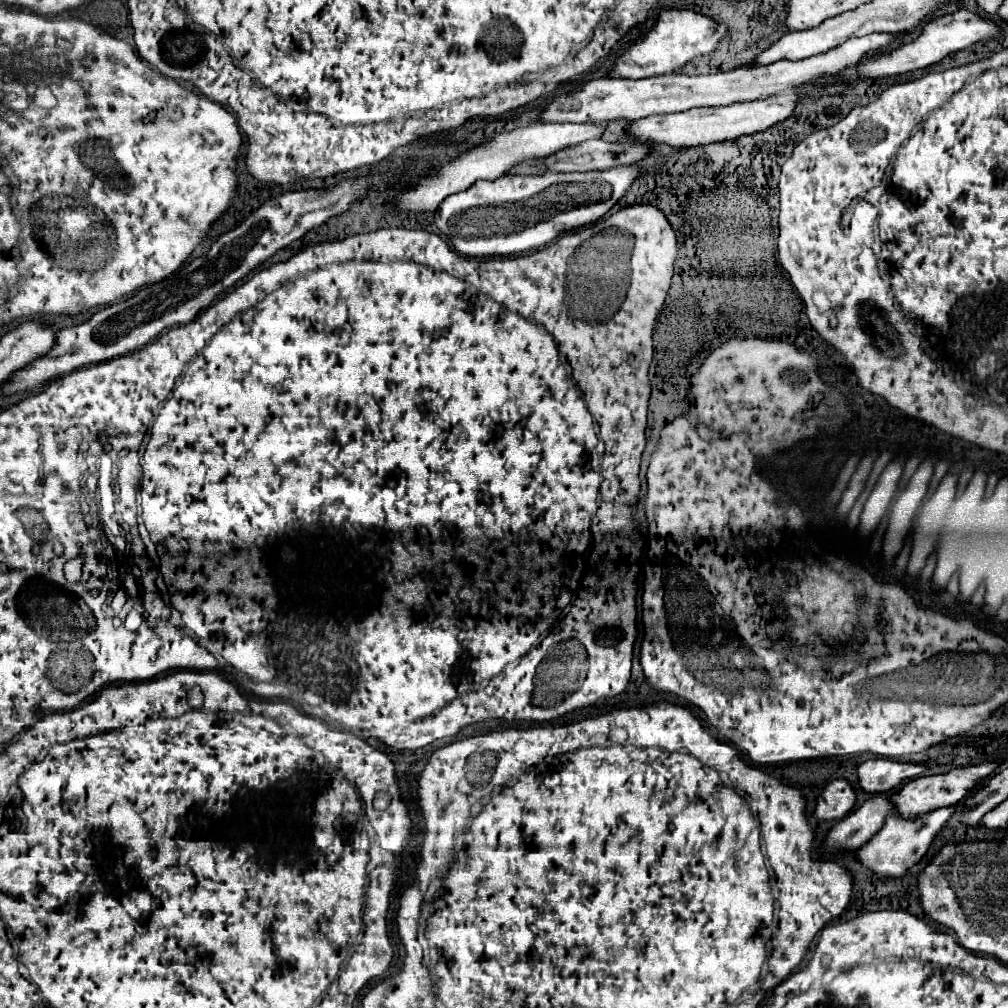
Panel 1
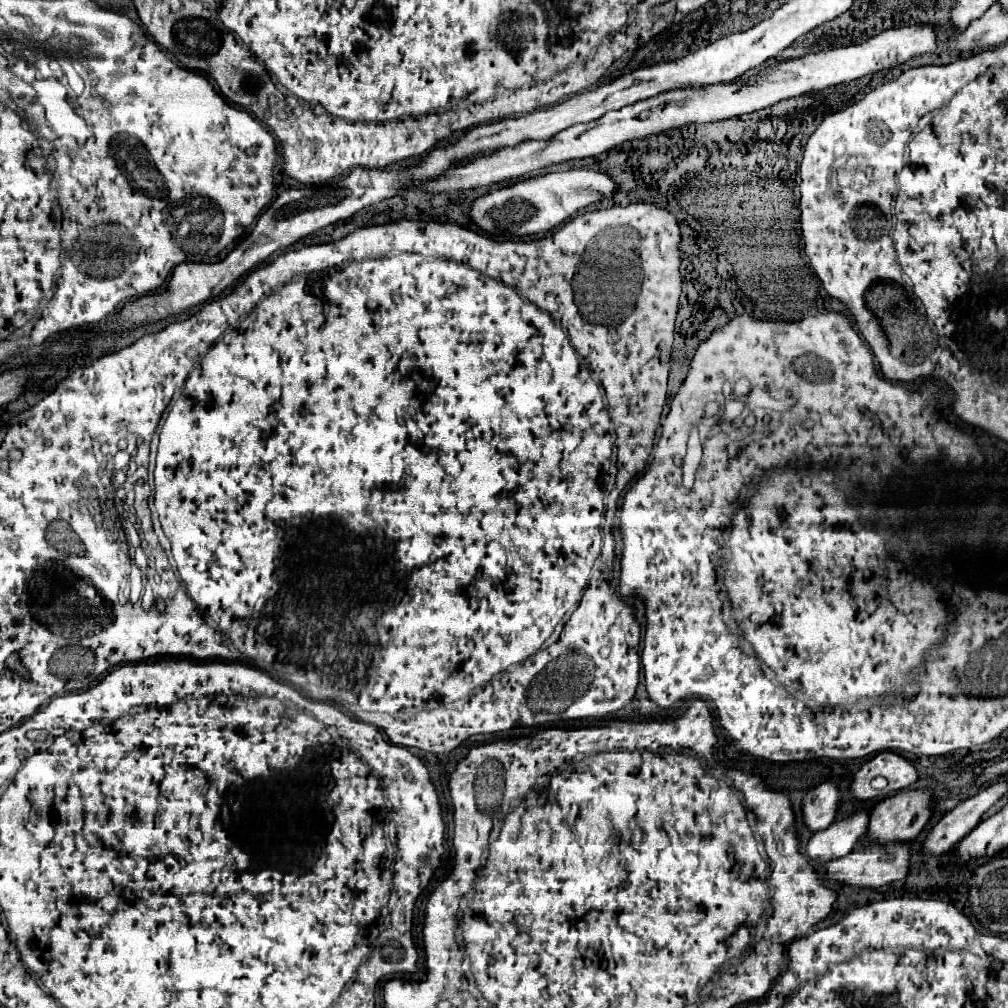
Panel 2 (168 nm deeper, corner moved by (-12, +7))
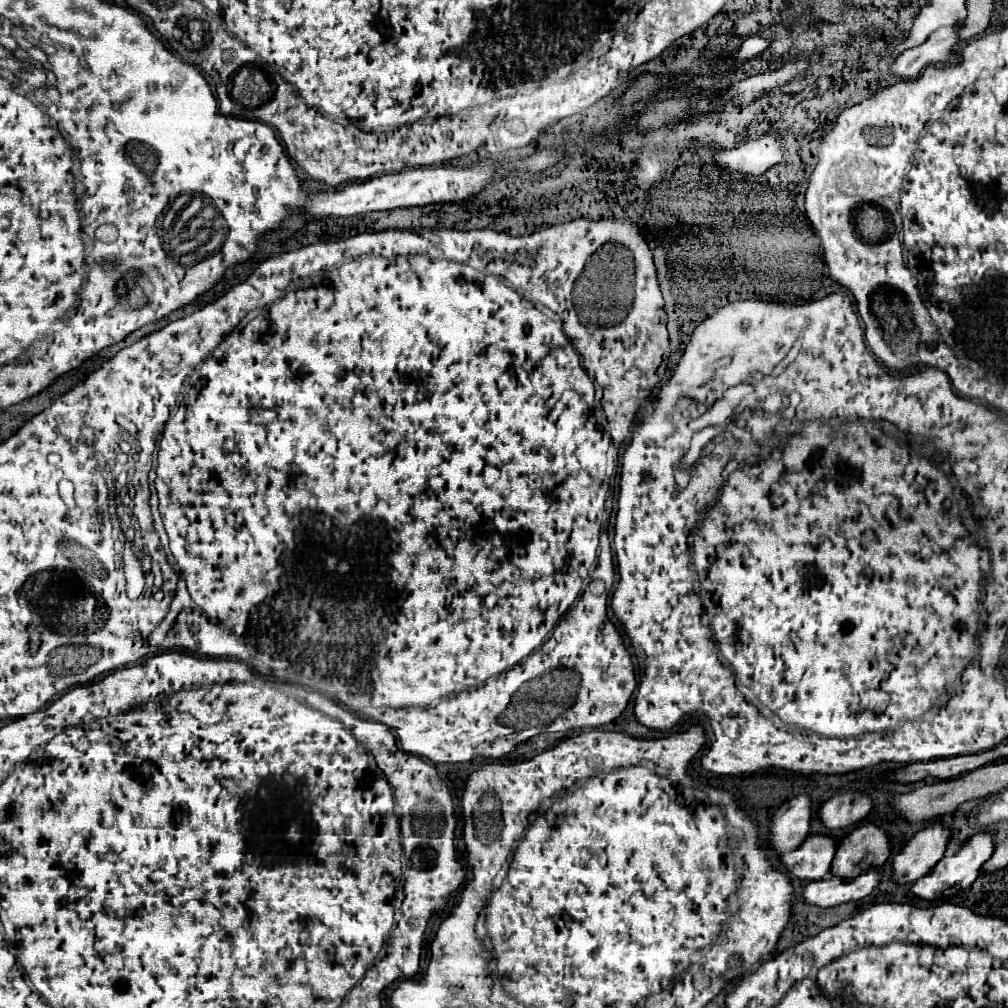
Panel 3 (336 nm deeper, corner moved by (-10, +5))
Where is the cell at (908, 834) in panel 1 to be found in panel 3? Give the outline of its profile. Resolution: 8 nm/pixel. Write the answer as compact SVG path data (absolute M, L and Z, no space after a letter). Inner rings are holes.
M872 866L870 870L866 870L866 874L860 874L858 878L844 880L844 878L832 876L828 880L810 882L804 888L804 898L808 904L830 908L844 902L852 902L852 900L862 900L880 882L882 882L882 868Z

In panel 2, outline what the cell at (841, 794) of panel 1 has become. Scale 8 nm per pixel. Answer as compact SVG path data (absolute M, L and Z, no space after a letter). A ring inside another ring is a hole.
M824 782L816 788L812 788L804 798L802 798L802 820L810 832L824 830L832 824L836 816L836 804L838 804L840 792L836 784Z

